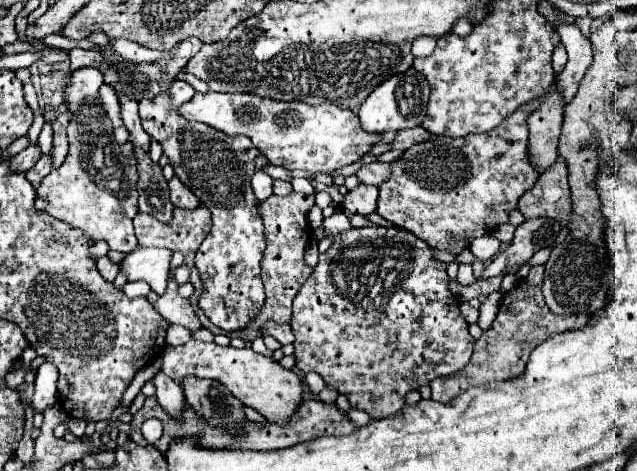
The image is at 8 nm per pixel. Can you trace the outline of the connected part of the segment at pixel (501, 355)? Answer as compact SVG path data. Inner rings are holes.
M532 265L528 277L524 279L524 295L522 295L520 285L504 295L498 315L492 321L490 329L482 331L482 337L474 343L474 355L470 363L466 365L466 369L454 375L448 375L448 377L434 379L430 383L434 401L448 403L454 395L458 395L460 391L472 385L480 385L488 381L502 381L502 379L512 379L512 377L522 375L526 361L530 357L530 351L536 347L536 343L544 341L552 333L580 329L588 323L588 317L584 319L582 317L560 317L548 309L542 297L542 275L544 275L544 265Z

